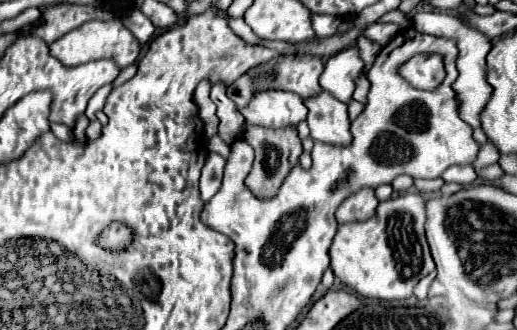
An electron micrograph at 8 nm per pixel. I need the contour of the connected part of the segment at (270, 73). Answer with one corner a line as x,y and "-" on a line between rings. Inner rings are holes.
275,56
275,60
269,60
267,64
261,64
259,68
251,68
251,72
247,72
247,76
241,76
239,80
235,80
235,84
229,84
227,96
237,104
237,108
247,106
251,102
253,92
263,92
263,90
295,92
305,100
319,92
321,72
323,72
323,60
319,60
315,56

